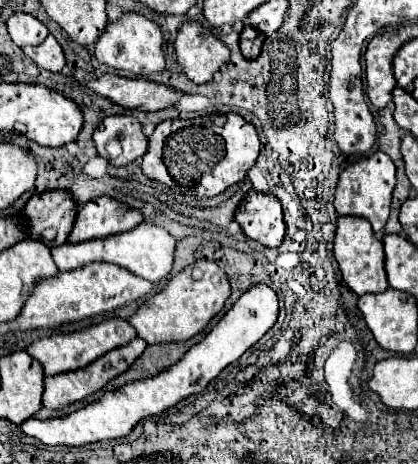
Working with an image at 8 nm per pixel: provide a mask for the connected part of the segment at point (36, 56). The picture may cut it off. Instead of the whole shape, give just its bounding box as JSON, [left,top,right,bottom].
[22,34,66,72]

